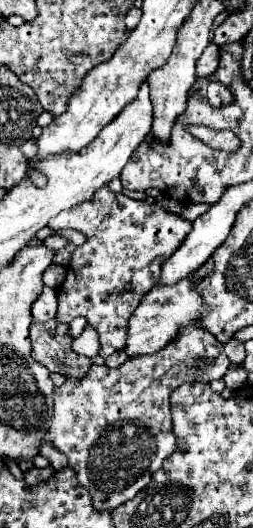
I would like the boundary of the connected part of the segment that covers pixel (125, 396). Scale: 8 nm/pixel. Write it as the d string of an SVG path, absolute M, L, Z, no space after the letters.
M182 326L182 336L166 344L160 352L130 358L118 368L90 366L84 378L68 378L60 388L54 390L54 416L46 432L46 440L54 442L54 446L68 456L80 484L92 496L94 510L112 512L120 504L132 500L142 488L146 488L150 476L162 466L164 458L176 450L170 394L184 382L218 380L226 374L228 366L230 360L224 354L222 344L208 330L198 326Z

